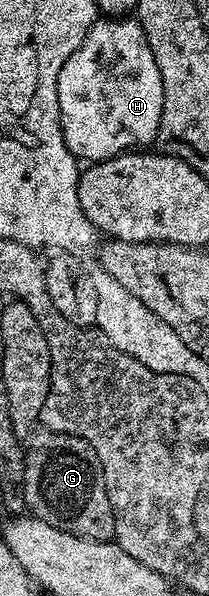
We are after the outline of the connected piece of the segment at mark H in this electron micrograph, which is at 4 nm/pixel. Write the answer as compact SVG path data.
M98 18L88 30L86 40L64 62L58 79L60 126L64 142L73 156L82 162L111 160L123 152L141 149L155 143L160 114L164 106L164 82L152 58L152 46L134 18Z

